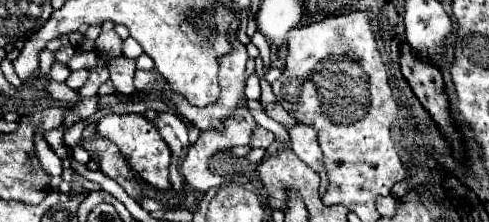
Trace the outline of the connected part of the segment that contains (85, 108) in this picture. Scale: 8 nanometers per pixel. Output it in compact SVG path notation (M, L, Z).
M98 96L82 98L81 102L78 104L78 107L75 106L73 108L65 108L64 116L66 116L66 113L76 113L77 115L80 115L81 118L85 119L93 115L98 110L98 103Z

